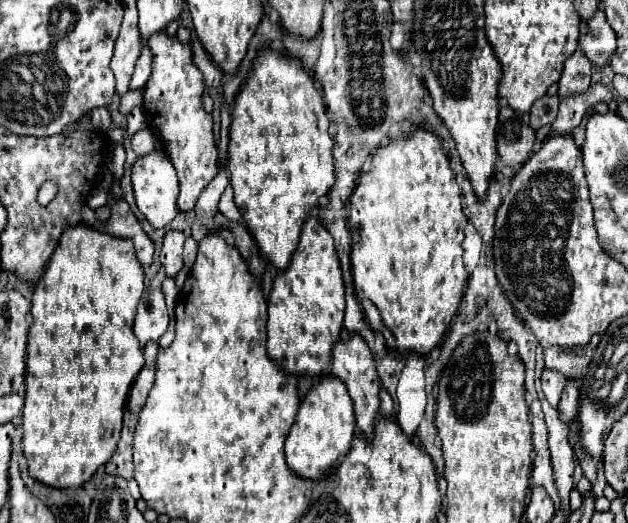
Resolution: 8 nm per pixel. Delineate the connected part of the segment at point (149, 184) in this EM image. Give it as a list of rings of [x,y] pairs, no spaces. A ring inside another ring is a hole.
[[[152,151],[146,157],[140,157],[132,167],[132,185],[134,185],[136,205],[138,205],[140,213],[146,217],[146,221],[154,229],[166,229],[178,213],[178,205],[176,205],[178,179],[176,179],[176,171],[170,165],[170,159],[166,157],[166,153]]]

